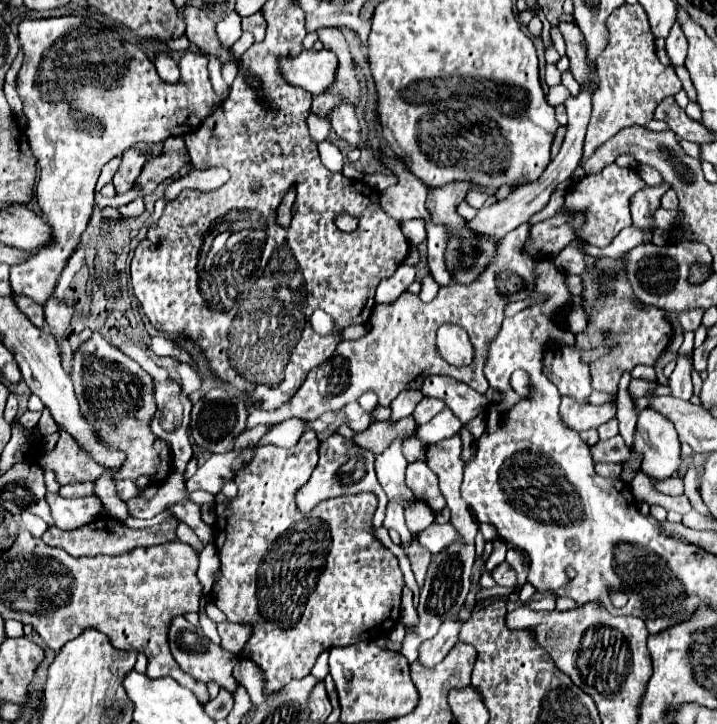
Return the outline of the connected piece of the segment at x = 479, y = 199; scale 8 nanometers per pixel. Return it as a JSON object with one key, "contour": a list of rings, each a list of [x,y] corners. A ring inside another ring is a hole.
{"contour":[[[472,189],[472,191],[466,195],[466,203],[472,205],[474,209],[480,209],[486,199],[488,199],[488,193],[486,193],[484,189]]]}

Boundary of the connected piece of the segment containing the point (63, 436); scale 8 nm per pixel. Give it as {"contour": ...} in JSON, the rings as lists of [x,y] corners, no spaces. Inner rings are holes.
{"contour":[[[62,429],[56,449],[44,451],[40,455],[40,465],[44,465],[44,469],[56,471],[60,485],[96,481],[106,471],[102,465],[96,465],[88,453],[82,453],[80,445],[76,445],[76,441],[72,441]]]}

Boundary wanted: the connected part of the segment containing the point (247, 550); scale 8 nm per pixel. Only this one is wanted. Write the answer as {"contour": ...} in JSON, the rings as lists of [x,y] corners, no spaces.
{"contour":[[[308,429],[292,449],[280,449],[274,445],[260,447],[254,461],[246,469],[242,469],[238,473],[238,477],[234,479],[234,483],[240,487],[240,493],[238,493],[238,497],[232,499],[232,503],[226,511],[226,541],[220,545],[220,575],[222,577],[220,577],[220,581],[214,583],[214,589],[212,589],[214,603],[220,611],[224,611],[228,621],[252,627],[252,635],[246,641],[246,645],[242,647],[240,659],[248,659],[254,665],[258,665],[258,669],[264,675],[264,695],[272,695],[272,693],[280,691],[292,679],[306,677],[312,671],[318,655],[330,647],[336,647],[336,645],[346,647],[346,645],[352,645],[358,641],[370,641],[370,639],[380,639],[380,637],[388,635],[388,631],[392,631],[396,627],[398,617],[400,617],[400,599],[402,599],[402,589],[406,583],[404,583],[404,575],[398,567],[398,559],[390,553],[390,549],[382,547],[382,543],[378,539],[374,539],[374,535],[372,535],[372,513],[376,511],[376,495],[358,493],[358,495],[326,499],[326,501],[318,503],[308,513],[298,511],[298,507],[294,505],[294,487],[304,485],[318,463],[318,443],[320,441],[318,441],[316,433],[312,429]]]}

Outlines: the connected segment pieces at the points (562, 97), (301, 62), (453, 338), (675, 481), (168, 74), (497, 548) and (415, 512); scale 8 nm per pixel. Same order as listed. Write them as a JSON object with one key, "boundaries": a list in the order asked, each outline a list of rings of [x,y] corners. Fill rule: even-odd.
{"boundaries":[[[[562,83],[556,85],[556,87],[550,87],[550,91],[548,91],[548,101],[550,101],[552,105],[564,103],[568,97],[570,97],[570,93],[568,93],[568,89],[566,89]]],[[[308,49],[294,59],[278,61],[282,77],[296,87],[302,87],[308,93],[324,93],[336,77],[336,55],[328,49]]],[[[452,323],[440,325],[436,333],[436,351],[444,361],[456,367],[470,365],[474,359],[474,349],[468,333],[464,333],[460,325],[452,325]]],[[[670,477],[666,481],[658,481],[654,483],[656,491],[666,493],[666,495],[682,495],[684,493],[684,485],[682,485],[682,477]]],[[[158,51],[158,53],[156,53],[156,61],[154,61],[154,65],[156,65],[156,69],[158,69],[158,75],[160,75],[164,81],[168,81],[168,83],[176,83],[176,81],[180,79],[178,65],[176,65],[176,61],[174,61],[168,53]]],[[[502,539],[494,541],[494,551],[492,551],[490,559],[486,561],[486,569],[488,569],[488,571],[494,571],[494,569],[496,569],[496,567],[498,567],[498,565],[504,561],[506,551],[508,551],[508,547],[506,547],[506,543],[504,543]]],[[[420,501],[410,505],[408,509],[404,509],[404,515],[406,515],[406,527],[410,529],[410,533],[420,533],[432,523],[430,509]]]]}

